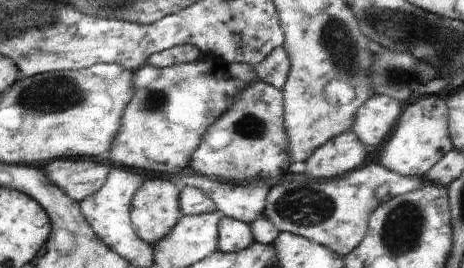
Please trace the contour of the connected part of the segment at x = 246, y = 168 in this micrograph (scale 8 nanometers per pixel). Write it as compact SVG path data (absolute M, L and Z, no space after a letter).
M258 80L237 94L229 109L209 126L202 144L192 153L190 168L198 174L229 183L274 178L282 176L291 164L288 148L283 92Z

